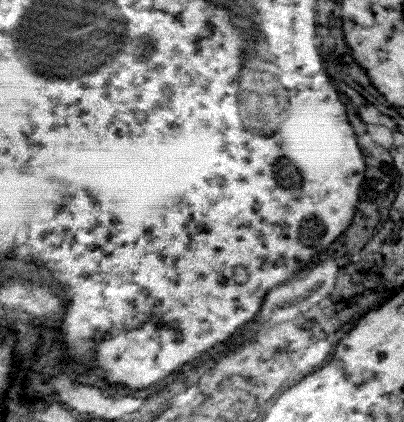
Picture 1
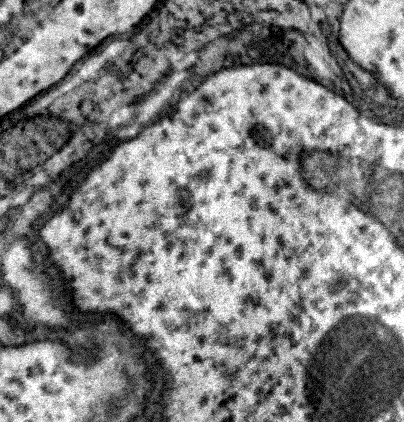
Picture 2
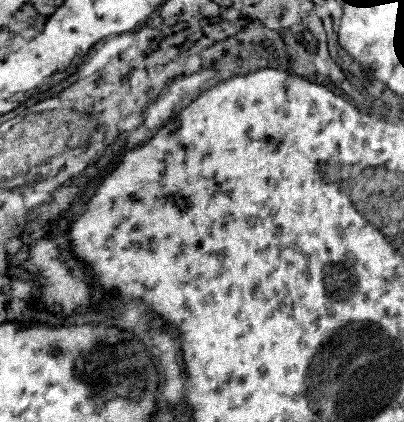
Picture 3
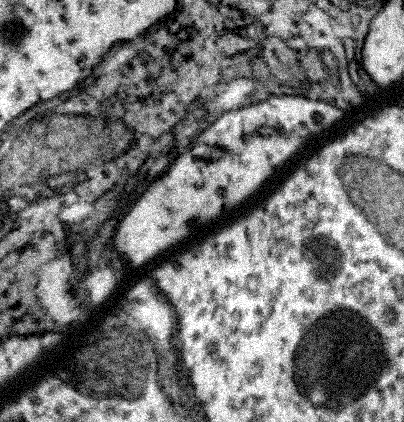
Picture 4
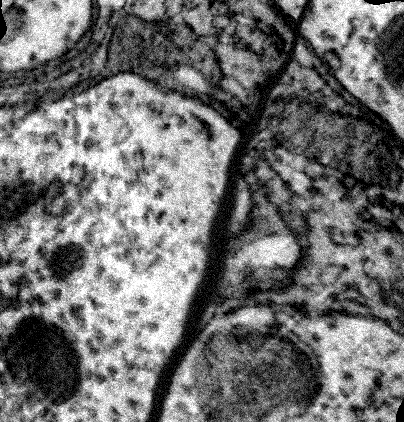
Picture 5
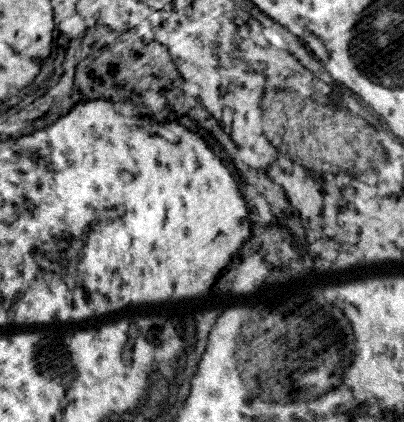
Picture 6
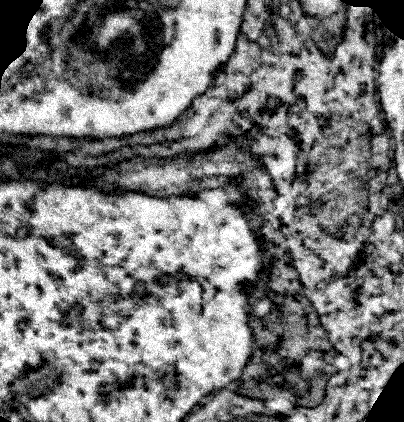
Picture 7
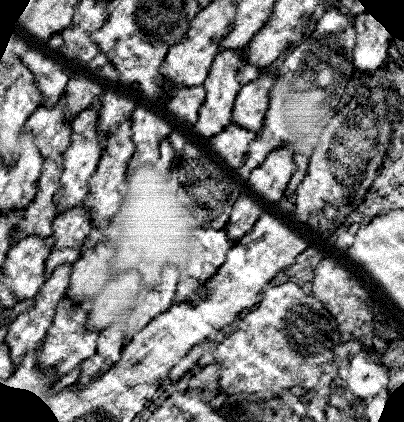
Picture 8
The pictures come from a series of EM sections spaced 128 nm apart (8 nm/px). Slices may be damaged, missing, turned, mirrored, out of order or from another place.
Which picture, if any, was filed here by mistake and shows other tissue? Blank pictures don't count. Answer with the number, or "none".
8

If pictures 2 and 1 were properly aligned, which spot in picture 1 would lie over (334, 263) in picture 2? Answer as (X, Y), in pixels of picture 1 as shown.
(172, 72)

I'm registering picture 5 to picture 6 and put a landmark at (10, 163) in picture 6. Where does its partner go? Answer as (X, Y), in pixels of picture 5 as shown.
(35, 129)

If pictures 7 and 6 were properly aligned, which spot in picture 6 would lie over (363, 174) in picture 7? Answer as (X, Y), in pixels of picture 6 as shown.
(315, 104)

